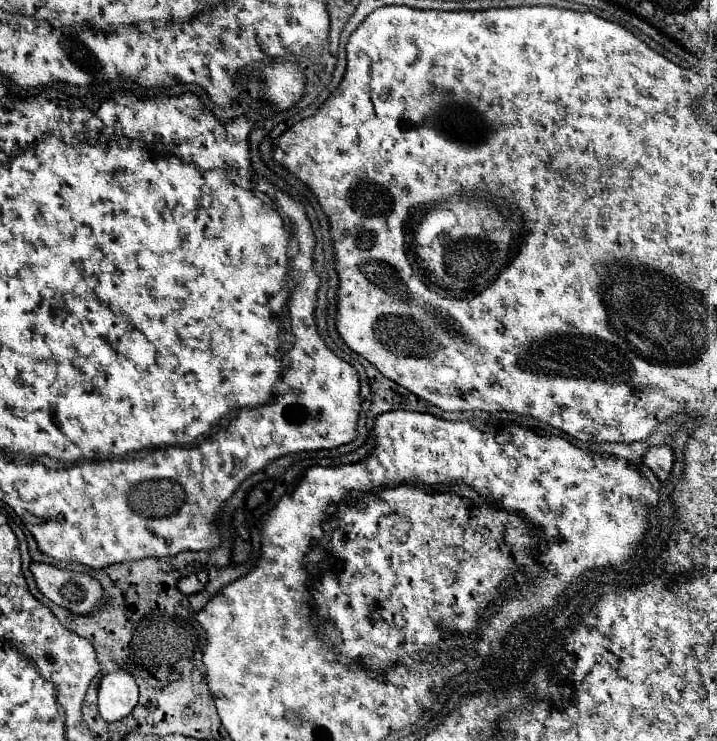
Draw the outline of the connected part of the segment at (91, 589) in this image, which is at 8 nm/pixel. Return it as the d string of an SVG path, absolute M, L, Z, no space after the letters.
M31 562L31 572L41 594L61 608L87 614L101 604L103 588L89 574L61 570L43 562Z

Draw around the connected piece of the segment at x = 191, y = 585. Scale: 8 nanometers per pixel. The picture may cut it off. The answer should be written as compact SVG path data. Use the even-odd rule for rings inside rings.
M199 568L197 572L191 572L187 576L183 576L179 582L177 582L177 588L183 592L183 594L195 594L199 590L203 590L207 584L207 570Z

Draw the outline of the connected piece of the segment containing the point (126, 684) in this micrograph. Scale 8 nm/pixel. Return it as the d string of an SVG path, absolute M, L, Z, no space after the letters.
M111 672L99 684L99 712L105 722L115 722L127 716L139 698L135 678L127 672Z

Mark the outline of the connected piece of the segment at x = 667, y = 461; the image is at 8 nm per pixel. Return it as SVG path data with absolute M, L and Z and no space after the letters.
M651 446L645 456L643 456L643 462L655 472L655 476L659 480L667 480L669 474L671 474L671 468L673 468L673 450L669 446Z

